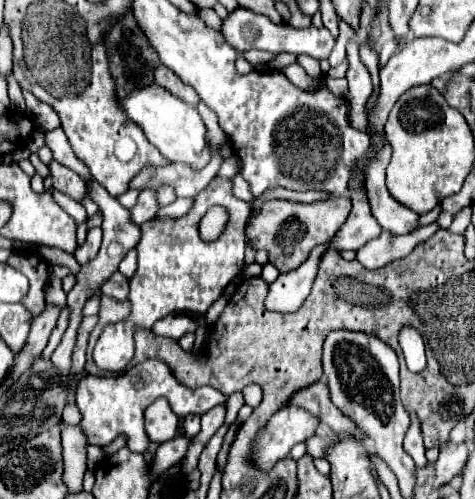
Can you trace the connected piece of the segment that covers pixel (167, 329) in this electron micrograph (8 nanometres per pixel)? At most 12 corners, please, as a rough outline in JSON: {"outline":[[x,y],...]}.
{"outline":[[171,314],[153,324],[153,332],[179,340],[199,322],[187,314]]}

